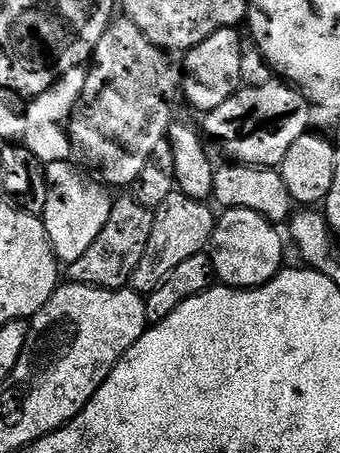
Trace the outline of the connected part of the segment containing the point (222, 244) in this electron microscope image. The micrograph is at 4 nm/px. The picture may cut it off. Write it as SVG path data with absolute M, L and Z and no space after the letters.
M253 209L224 210L215 220L215 232L211 235L209 254L215 266L215 277L220 284L240 289L263 287L279 274L283 263L283 239L279 236L280 228L269 222L261 213L253 213Z

